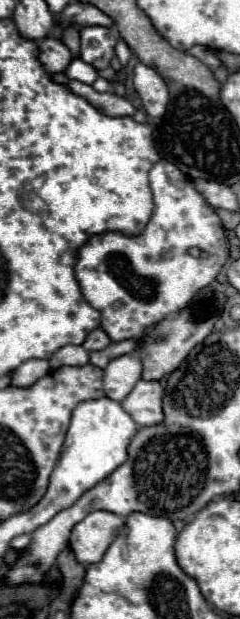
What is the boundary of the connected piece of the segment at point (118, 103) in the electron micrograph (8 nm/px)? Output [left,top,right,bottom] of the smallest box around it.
[68,81,134,117]

